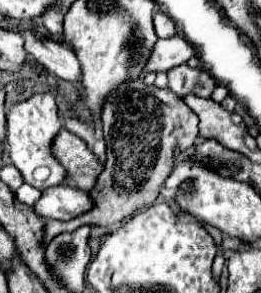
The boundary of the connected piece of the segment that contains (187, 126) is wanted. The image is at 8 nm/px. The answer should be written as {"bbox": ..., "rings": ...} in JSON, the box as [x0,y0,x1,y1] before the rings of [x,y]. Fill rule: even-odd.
{"bbox":[42,81,198,245],"rings":[[[144,81],[128,85],[128,89],[120,89],[116,97],[108,97],[108,105],[104,105],[102,113],[102,123],[108,153],[106,167],[90,191],[94,205],[90,211],[70,221],[54,221],[44,217],[42,245],[48,245],[52,237],[64,231],[74,231],[80,225],[114,225],[124,217],[130,217],[136,209],[152,205],[158,197],[160,187],[172,171],[176,151],[190,149],[198,135],[196,113],[170,89],[158,89],[154,85],[148,87]]]}

